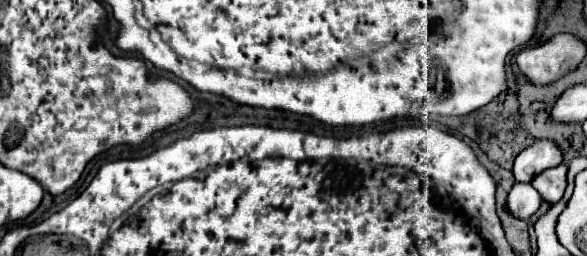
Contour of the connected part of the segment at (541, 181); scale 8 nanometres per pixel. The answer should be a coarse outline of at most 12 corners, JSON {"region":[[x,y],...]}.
{"region":[[567,164],[541,172],[531,184],[549,204],[567,188]]}

